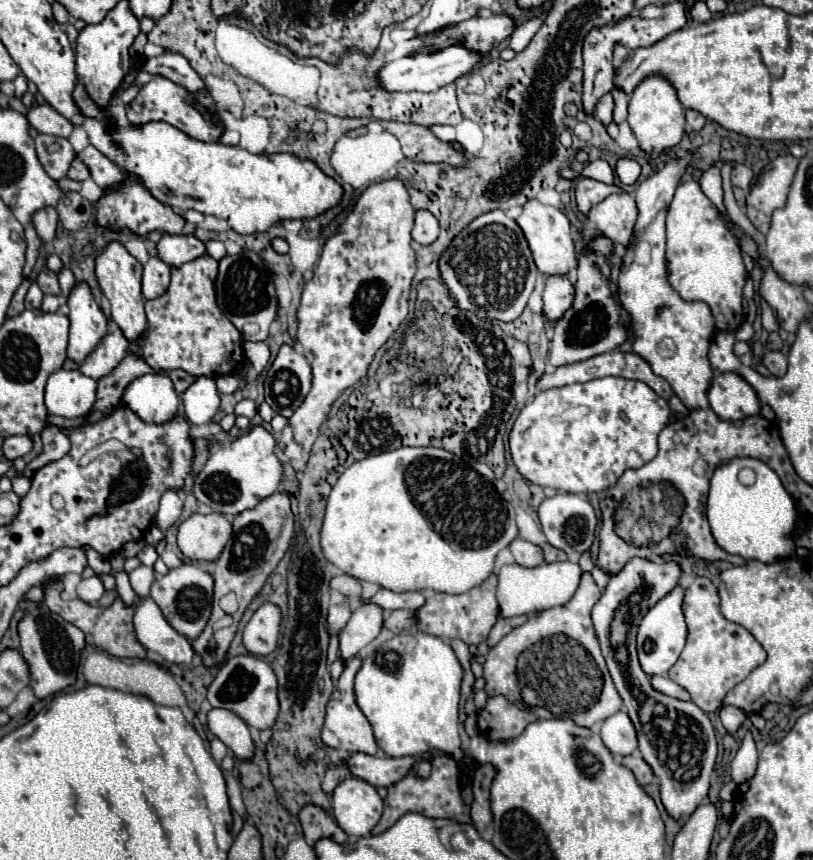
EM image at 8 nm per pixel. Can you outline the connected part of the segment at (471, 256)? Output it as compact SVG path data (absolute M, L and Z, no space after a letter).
M492 210L472 220L452 240L444 256L440 256L440 276L460 310L470 310L482 320L514 322L526 308L538 278L538 268L516 220L508 218L502 210Z

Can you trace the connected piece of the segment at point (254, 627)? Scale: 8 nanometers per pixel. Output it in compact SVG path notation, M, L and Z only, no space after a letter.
M262 604L244 628L244 646L250 654L266 656L276 650L280 636L280 610L274 604Z

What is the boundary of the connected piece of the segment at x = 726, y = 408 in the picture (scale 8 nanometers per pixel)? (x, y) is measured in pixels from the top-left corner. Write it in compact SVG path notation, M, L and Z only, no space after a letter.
M736 372L716 374L708 392L710 408L720 420L736 422L760 414L760 400L754 388Z

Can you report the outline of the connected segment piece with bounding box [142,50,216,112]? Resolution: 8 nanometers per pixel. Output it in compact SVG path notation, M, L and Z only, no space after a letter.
M166 50L164 54L160 54L156 58L144 58L142 70L148 74L160 74L160 76L184 86L186 90L190 90L196 96L196 100L200 104L204 104L208 110L216 112L216 104L210 98L202 78L194 72L194 68L188 64L188 60L182 54Z

